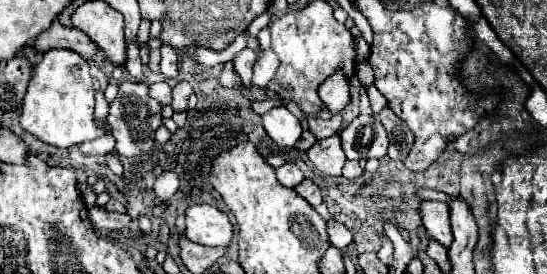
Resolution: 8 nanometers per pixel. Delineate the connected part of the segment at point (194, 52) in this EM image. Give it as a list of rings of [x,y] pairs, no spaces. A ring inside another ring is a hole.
[[[242,32],[236,39],[223,51],[210,51],[204,47],[182,47],[180,49],[180,59],[192,59],[198,65],[204,67],[214,67],[214,65],[224,65],[228,61],[232,61],[233,57],[242,49],[247,47],[246,32]]]

